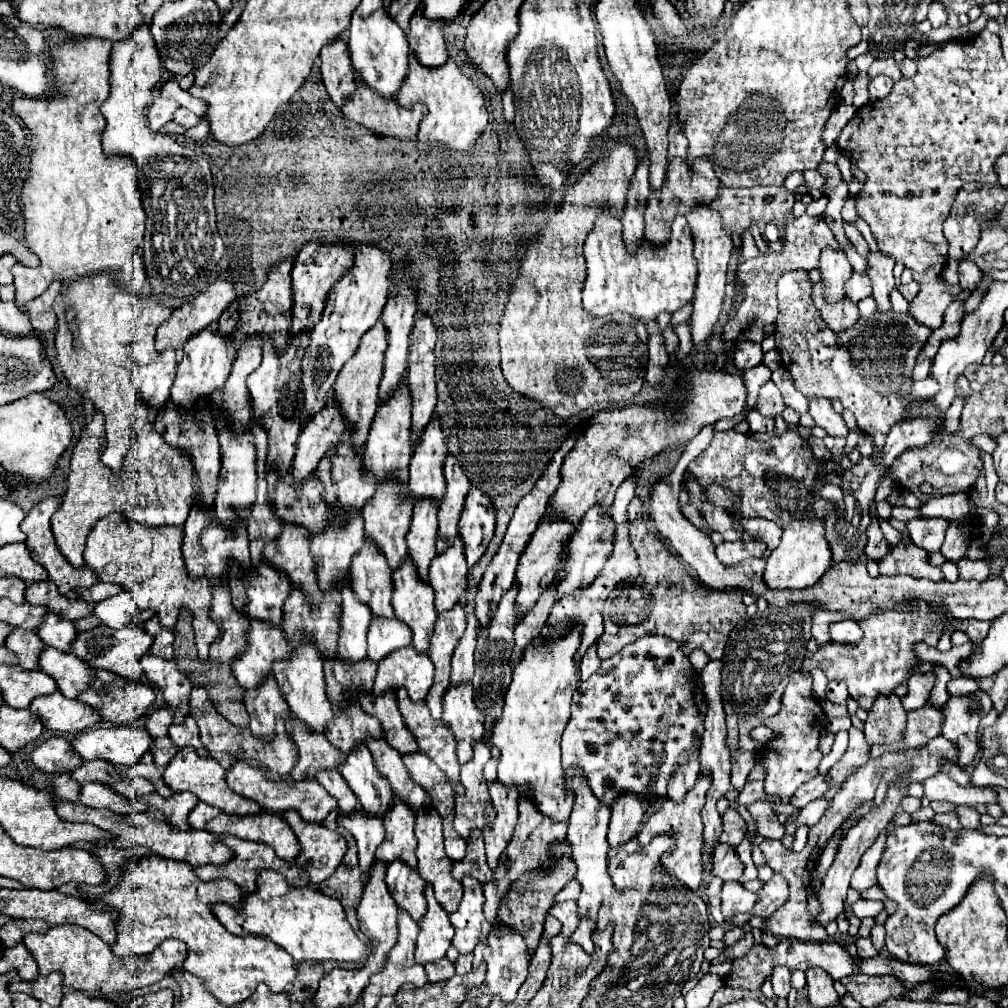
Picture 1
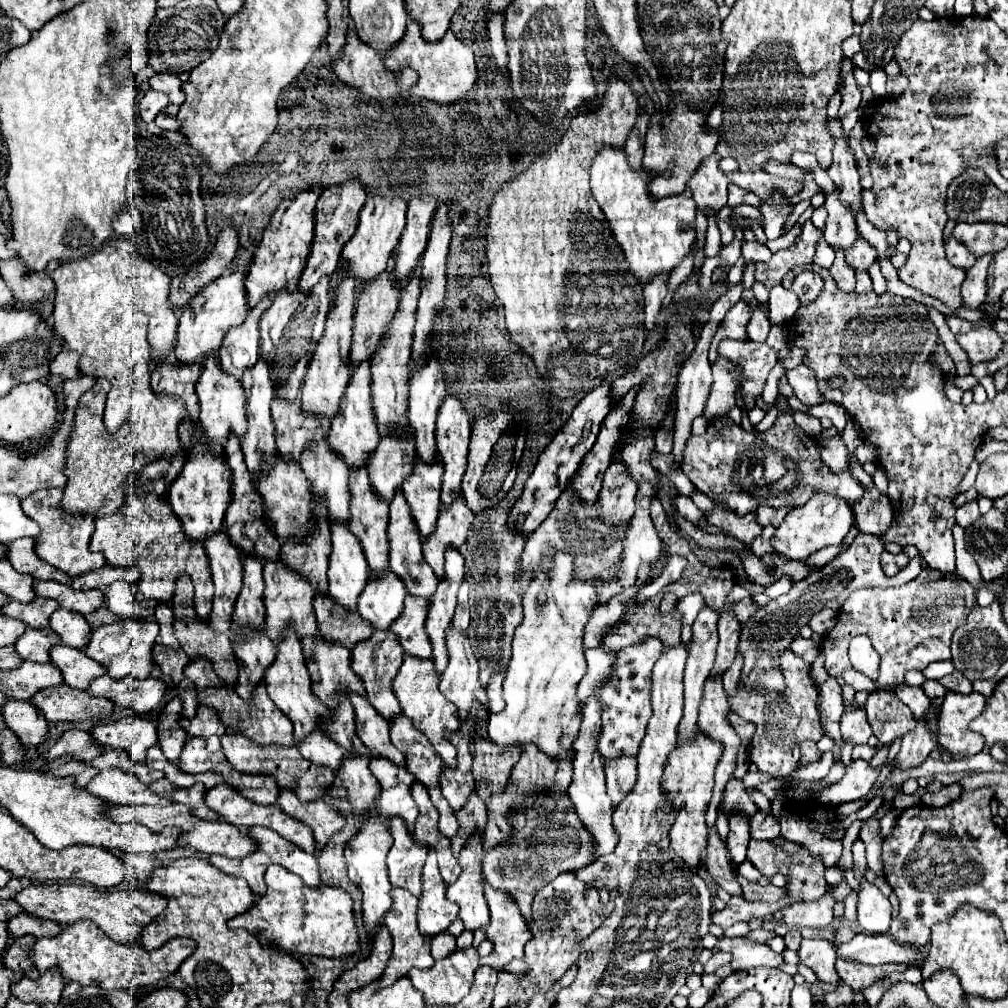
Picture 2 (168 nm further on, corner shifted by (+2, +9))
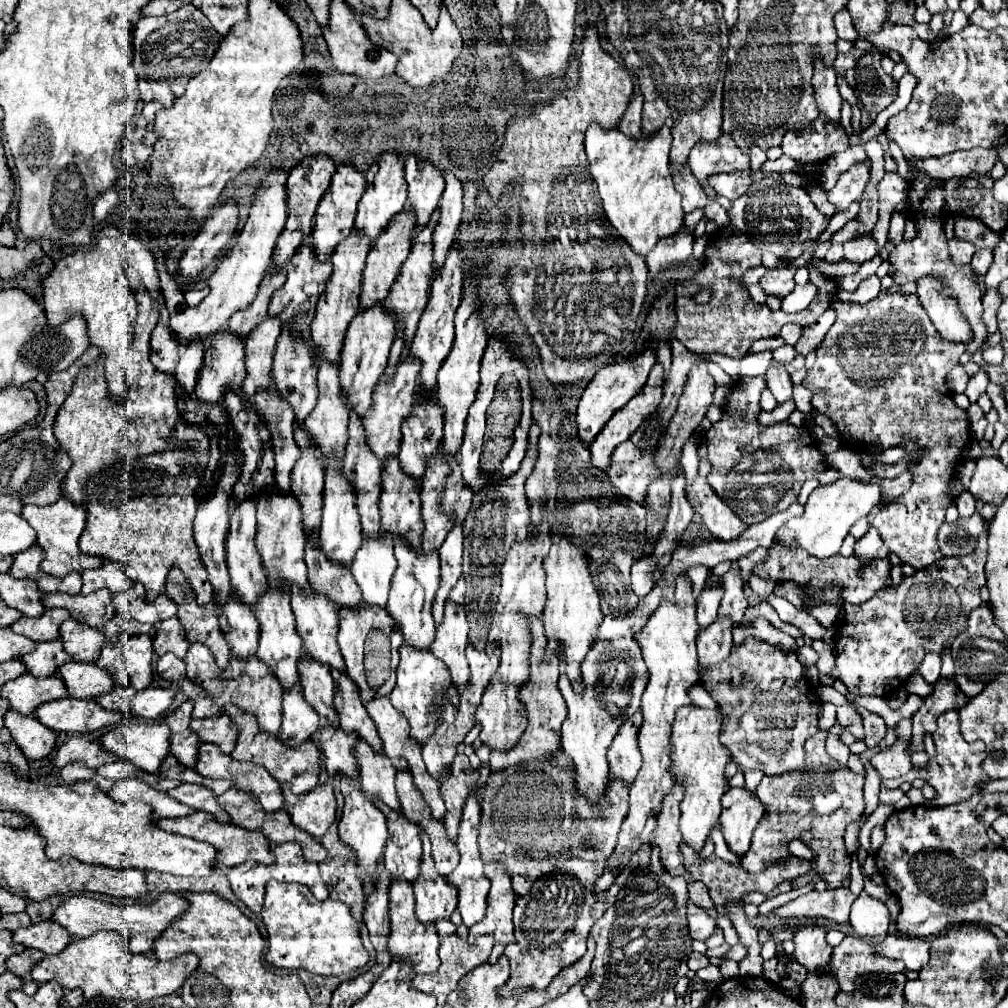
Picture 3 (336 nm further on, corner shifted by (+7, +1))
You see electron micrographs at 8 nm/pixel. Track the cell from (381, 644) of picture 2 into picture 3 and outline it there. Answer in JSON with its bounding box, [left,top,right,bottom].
[338,604,392,690]

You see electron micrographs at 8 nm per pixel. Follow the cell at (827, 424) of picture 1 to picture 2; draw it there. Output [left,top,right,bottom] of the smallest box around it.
[787,364,823,406]

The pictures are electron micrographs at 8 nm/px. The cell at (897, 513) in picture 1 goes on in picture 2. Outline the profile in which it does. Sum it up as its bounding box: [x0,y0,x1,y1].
[957,460,979,494]

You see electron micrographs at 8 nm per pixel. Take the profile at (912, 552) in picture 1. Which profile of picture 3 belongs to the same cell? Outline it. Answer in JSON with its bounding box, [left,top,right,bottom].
[752,546,890,604]

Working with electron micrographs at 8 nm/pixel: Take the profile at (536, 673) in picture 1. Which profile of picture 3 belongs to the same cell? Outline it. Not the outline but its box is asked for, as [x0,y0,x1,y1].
[542,536,604,686]

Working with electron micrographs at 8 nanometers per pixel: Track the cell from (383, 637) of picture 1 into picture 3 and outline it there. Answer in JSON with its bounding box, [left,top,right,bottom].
[352,538,396,608]

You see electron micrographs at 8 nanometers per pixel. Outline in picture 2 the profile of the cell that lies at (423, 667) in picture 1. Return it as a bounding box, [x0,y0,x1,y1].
[389,596,431,658]

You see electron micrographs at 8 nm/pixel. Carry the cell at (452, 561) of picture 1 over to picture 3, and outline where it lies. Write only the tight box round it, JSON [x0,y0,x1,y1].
[422,452,472,554]

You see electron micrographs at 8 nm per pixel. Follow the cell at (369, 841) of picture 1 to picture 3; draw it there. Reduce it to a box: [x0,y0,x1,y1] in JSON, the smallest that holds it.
[314,724,360,778]

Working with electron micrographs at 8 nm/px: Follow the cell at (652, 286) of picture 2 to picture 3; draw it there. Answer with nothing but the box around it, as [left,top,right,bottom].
[646,228,694,278]

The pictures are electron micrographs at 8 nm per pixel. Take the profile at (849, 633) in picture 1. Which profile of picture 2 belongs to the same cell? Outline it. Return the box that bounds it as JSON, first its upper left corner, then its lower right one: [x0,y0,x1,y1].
[809,608,837,636]

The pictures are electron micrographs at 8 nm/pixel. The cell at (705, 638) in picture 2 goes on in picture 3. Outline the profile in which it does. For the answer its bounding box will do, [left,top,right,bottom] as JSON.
[696,594,720,628]

